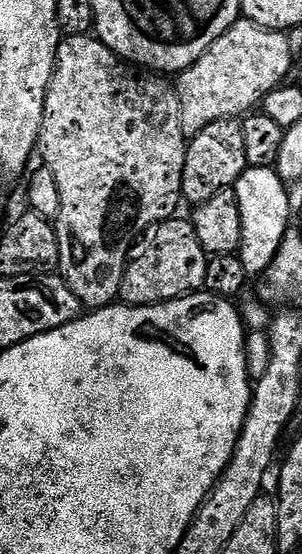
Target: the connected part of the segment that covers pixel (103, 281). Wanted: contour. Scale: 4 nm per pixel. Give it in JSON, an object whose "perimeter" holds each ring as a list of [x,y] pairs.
{"perimeter":[[[72,34],[64,37],[59,44],[55,57],[55,71],[45,96],[45,112],[39,133],[38,157],[43,157],[42,165],[52,170],[60,193],[60,212],[53,219],[57,244],[59,245],[58,273],[67,281],[69,288],[77,296],[80,304],[87,308],[110,306],[119,298],[119,289],[123,273],[127,267],[127,256],[131,253],[140,234],[166,218],[176,217],[178,206],[183,197],[183,173],[185,172],[185,156],[187,155],[188,135],[181,128],[181,104],[179,91],[167,82],[166,77],[155,72],[148,72],[132,63],[118,58],[104,42],[91,34]]]}

